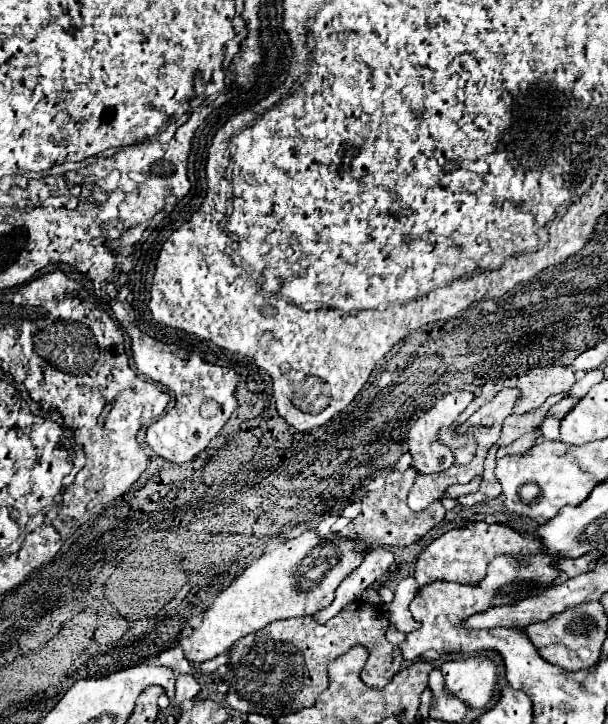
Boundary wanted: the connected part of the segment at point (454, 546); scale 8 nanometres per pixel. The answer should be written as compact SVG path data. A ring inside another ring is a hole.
M476 522L472 526L464 528L454 528L440 538L436 538L418 558L416 562L416 580L418 586L430 584L436 580L452 580L452 582L462 582L462 584L478 584L484 578L484 572L488 564L502 554L508 556L530 556L540 550L540 542L532 536L522 536L514 532L508 526L502 524L486 524L486 522Z

